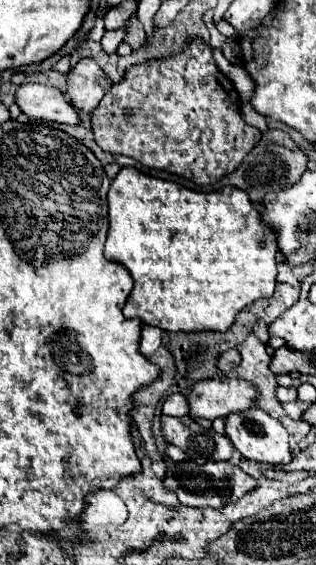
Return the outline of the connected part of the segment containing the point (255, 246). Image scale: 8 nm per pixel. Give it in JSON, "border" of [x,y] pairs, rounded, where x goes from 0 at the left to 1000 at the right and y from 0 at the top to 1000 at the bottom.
{"border":[[[389,296],[351,320],[339,356],[345,412],[332,455],[383,465],[427,497],[389,543],[396,561],[440,561],[465,575],[547,589],[718,586],[769,543],[864,522],[877,504],[877,423],[826,395],[820,377],[769,335],[706,331],[674,342],[630,342],[554,320],[459,310],[427,296]]]}

